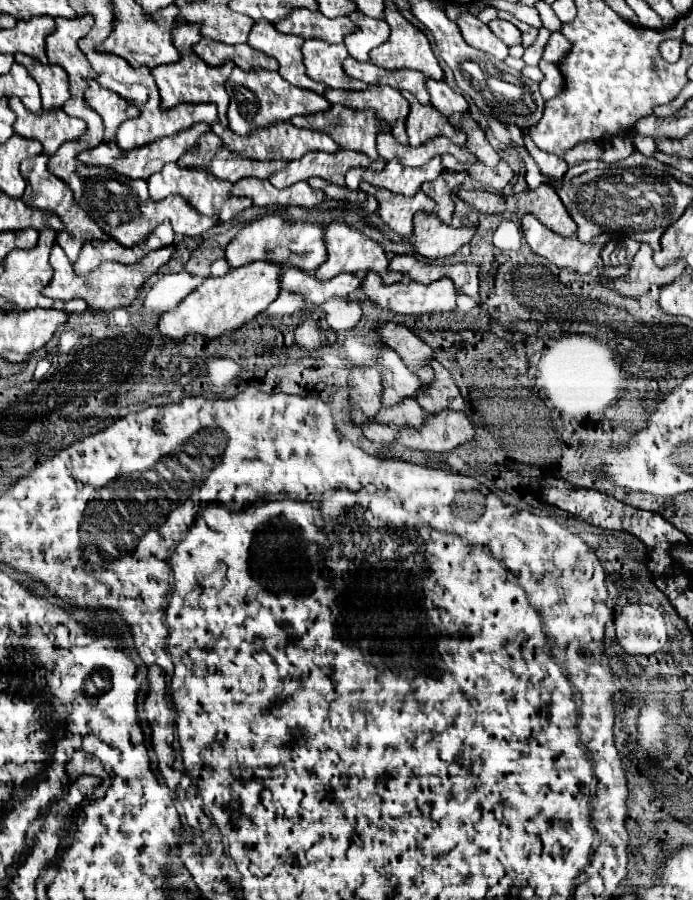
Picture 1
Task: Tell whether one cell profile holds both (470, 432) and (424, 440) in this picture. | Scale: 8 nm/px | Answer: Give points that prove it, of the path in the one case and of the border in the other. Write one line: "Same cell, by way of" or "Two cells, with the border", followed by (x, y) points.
Same cell, by way of (441, 443)

